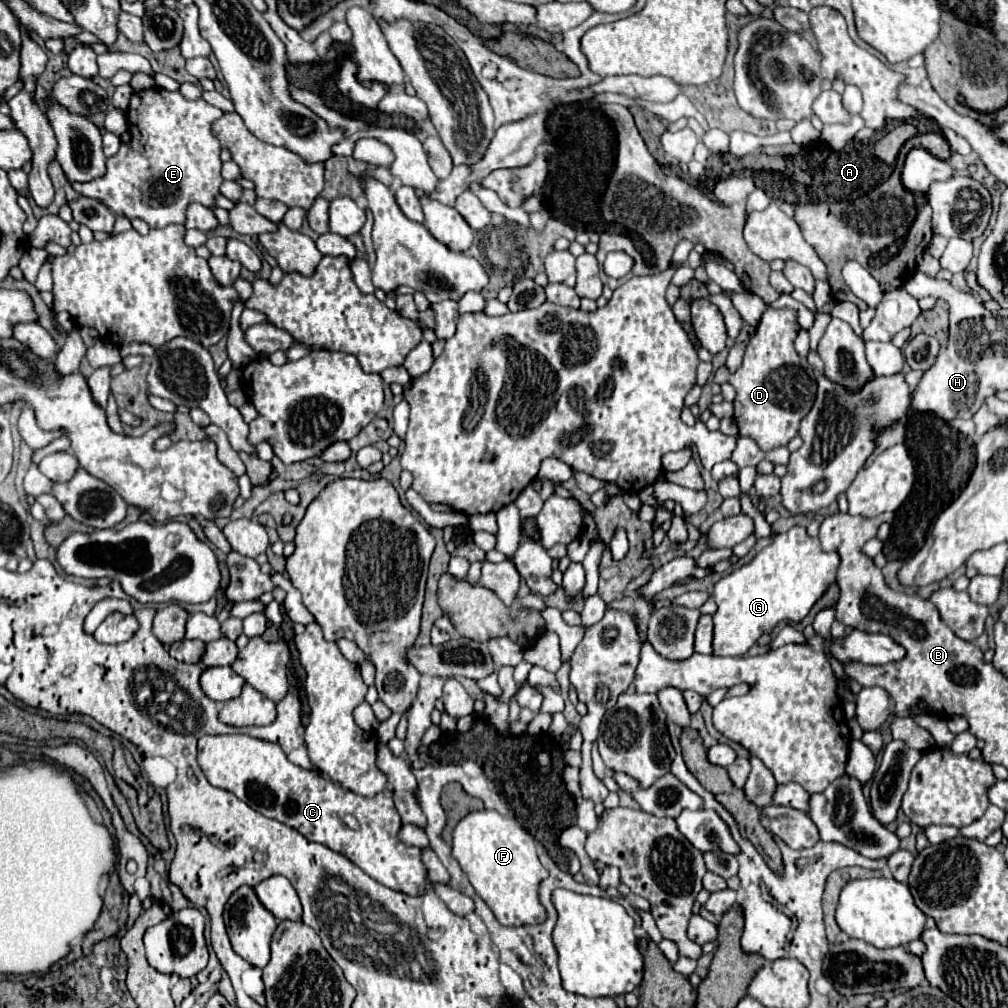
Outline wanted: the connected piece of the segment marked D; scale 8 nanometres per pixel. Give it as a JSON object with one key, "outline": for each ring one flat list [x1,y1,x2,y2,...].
{"outline":[[767,308,757,324,757,332,751,338,743,362,735,372,727,372,715,378,717,384,729,382,735,390,735,422,739,426,739,436,749,436,757,442,761,450,773,450,787,446,791,438,797,436,801,420,809,414,817,382,813,368,805,358,795,352,795,338,799,332,797,316,789,308]]}

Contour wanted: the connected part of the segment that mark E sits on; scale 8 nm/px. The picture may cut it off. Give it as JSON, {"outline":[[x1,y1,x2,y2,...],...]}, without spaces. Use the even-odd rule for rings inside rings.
{"outline":[[149,88,135,92,131,96,131,104,127,108,127,122,131,140,123,142,119,152,107,159,107,172,101,180,91,180,87,184,73,184,73,188,89,198,103,202,113,214,125,216,129,220,141,218,149,224,149,228,165,228,169,224,185,224,187,206,191,202,199,202,207,208,215,208,215,198,221,194,219,186,221,178,221,144,213,132,215,120,219,120,225,112,211,106,203,98,187,100,179,90,169,92,163,88]]}

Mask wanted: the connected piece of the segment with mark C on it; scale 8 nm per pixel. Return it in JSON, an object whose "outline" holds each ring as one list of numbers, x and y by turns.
{"outline":[[245,734,201,736,199,766,209,784,235,794,263,816,295,828,307,840,325,844,347,856,383,886,407,896,425,894,425,886,429,884,427,866,421,860,421,848,407,846,399,840,401,818,395,810,391,790,383,790,373,798,359,796,317,772,291,764,279,744]]}

